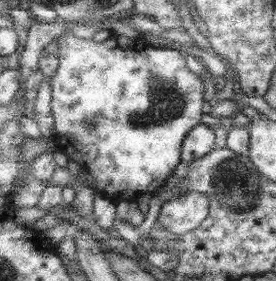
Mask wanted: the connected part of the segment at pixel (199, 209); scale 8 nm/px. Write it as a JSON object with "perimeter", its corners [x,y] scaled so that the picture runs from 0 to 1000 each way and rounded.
{"perimeter":[[[674,683],[641,705],[591,719],[580,733],[565,797],[609,826],[652,840],[746,776],[761,715],[717,683]]]}

